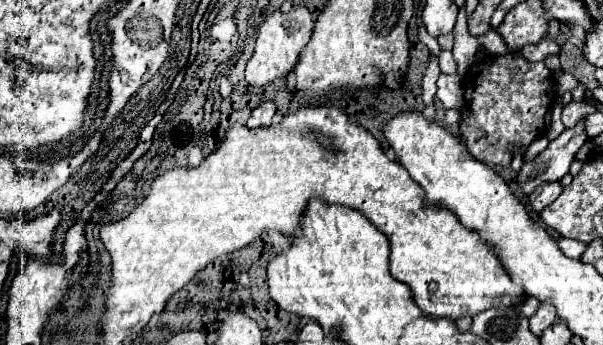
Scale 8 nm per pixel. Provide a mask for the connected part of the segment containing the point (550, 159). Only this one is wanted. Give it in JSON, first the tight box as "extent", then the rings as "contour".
{"extent":[517,120,587,196],"contour":[[[581,120],[575,128],[571,130],[565,128],[531,162],[523,162],[521,170],[517,172],[517,184],[521,186],[523,194],[529,196],[539,184],[561,180],[569,172],[569,166],[577,150],[585,142],[587,142],[587,134],[583,132],[583,120]]]}

